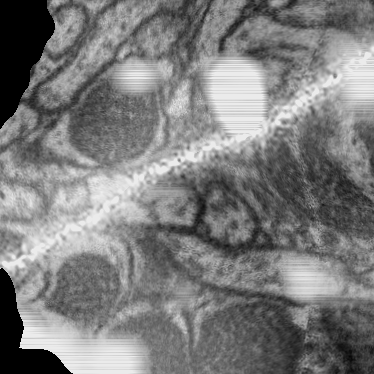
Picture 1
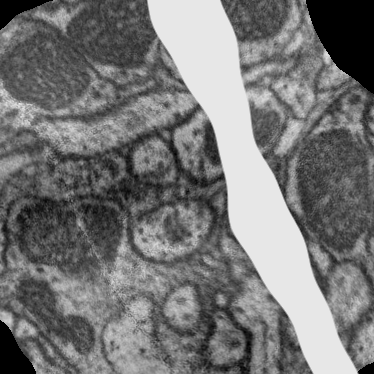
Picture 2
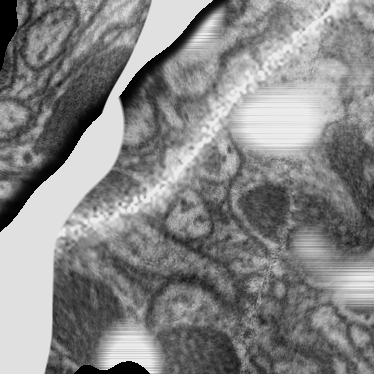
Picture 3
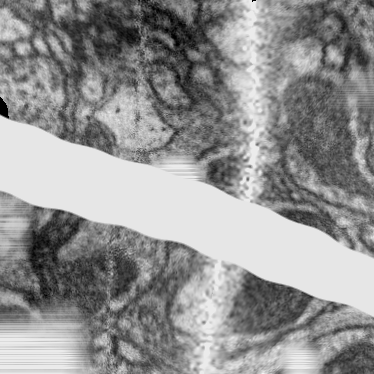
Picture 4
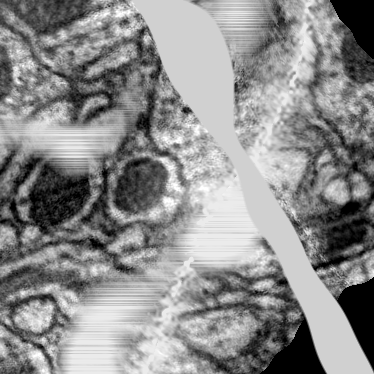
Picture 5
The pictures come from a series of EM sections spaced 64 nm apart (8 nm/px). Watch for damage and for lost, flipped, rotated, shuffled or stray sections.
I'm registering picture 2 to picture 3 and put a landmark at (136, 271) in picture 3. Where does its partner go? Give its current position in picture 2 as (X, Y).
(141, 96)

